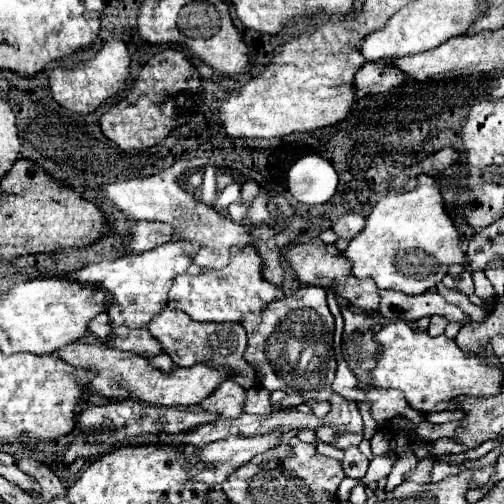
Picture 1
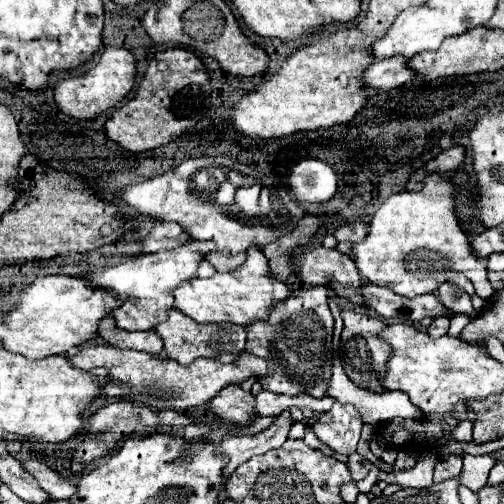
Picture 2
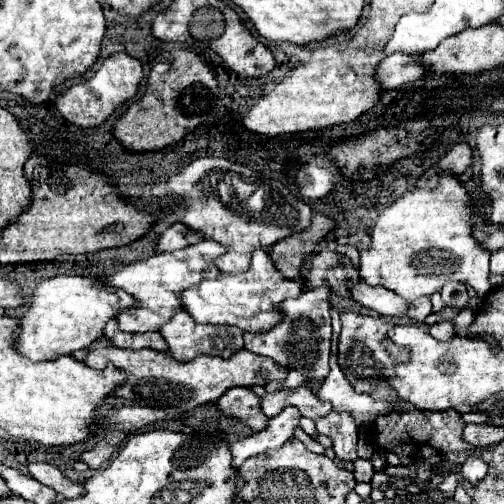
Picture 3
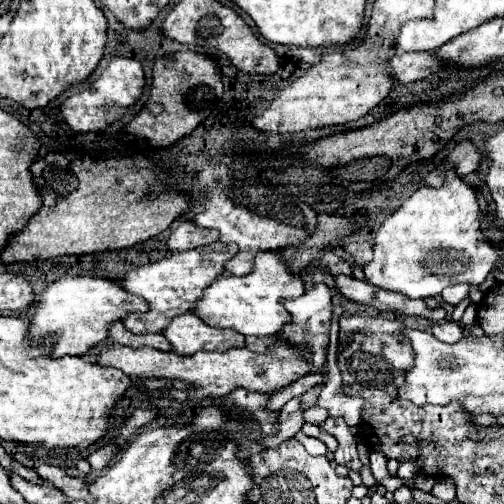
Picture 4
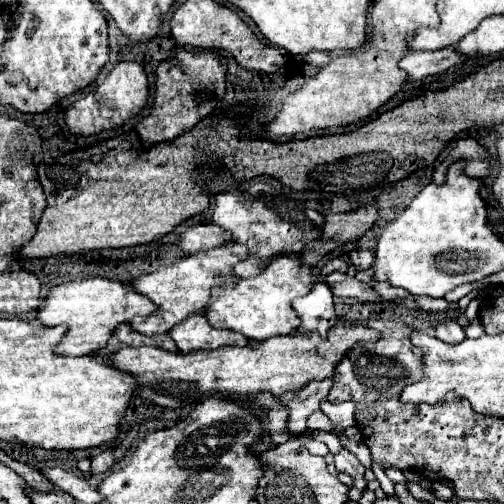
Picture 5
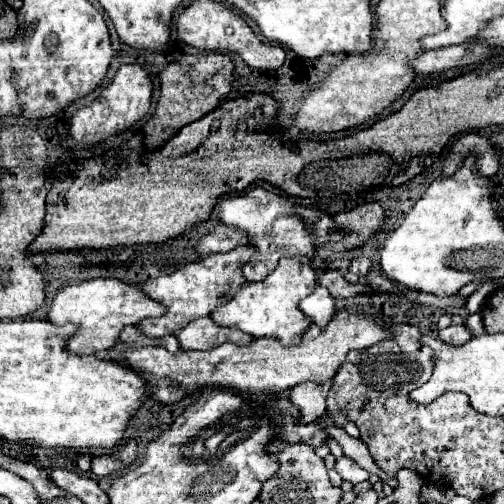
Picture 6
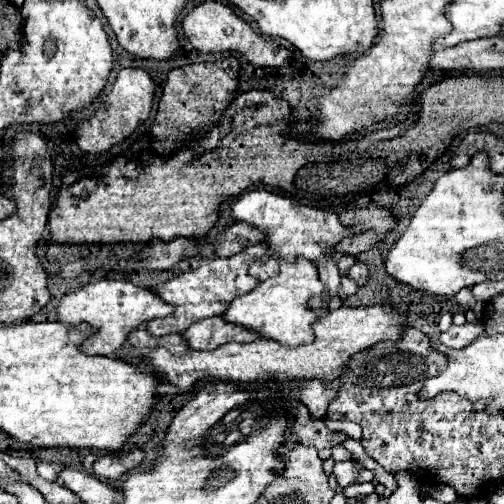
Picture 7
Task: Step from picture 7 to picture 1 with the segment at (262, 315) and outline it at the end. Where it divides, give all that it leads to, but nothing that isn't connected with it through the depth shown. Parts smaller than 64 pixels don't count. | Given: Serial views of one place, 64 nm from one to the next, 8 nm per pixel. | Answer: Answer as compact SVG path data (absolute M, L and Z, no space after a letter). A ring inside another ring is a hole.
M250 244L244 248L230 248L230 260L224 268L206 270L206 272L186 272L178 276L172 284L168 308L186 312L192 320L198 322L240 322L244 312L260 312L264 304L284 298L282 290L274 284L268 284L260 276L260 256Z

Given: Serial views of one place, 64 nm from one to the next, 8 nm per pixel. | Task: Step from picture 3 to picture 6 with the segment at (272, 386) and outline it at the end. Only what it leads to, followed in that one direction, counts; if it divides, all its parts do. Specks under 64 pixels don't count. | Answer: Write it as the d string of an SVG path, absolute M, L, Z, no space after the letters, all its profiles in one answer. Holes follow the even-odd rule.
M318 286L310 296L300 300L298 308L304 312L304 316L312 324L316 324L320 328L324 328L334 318L334 314L336 314L334 298L330 296L328 288L324 288L324 286Z

